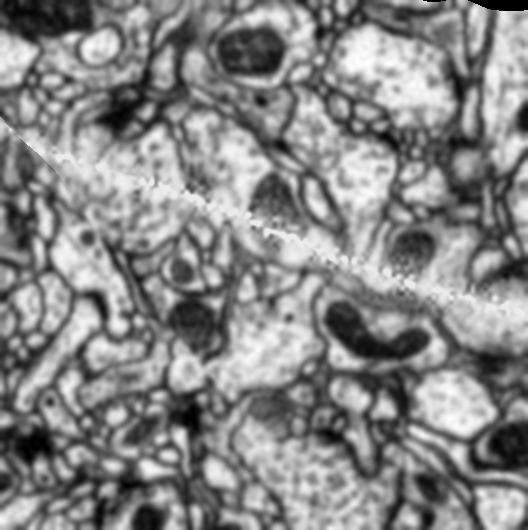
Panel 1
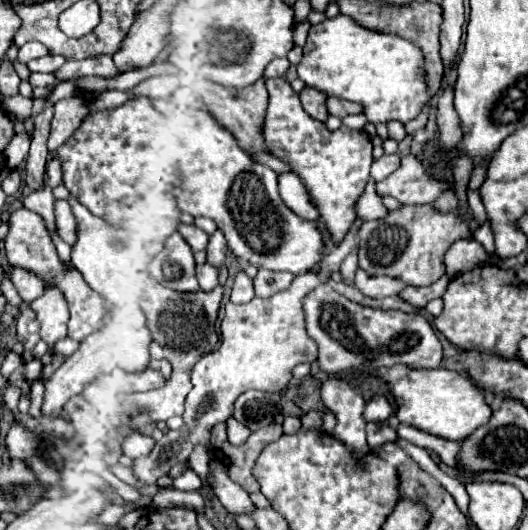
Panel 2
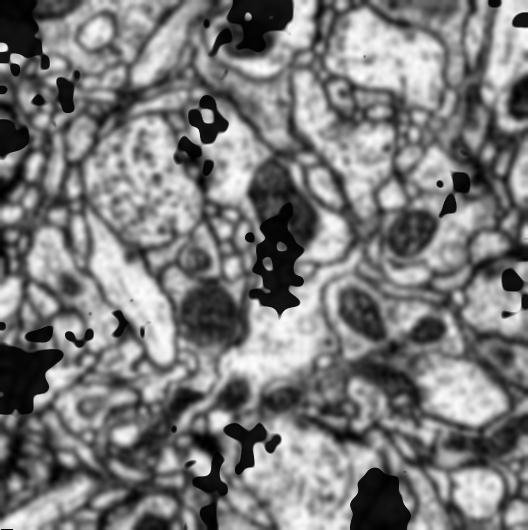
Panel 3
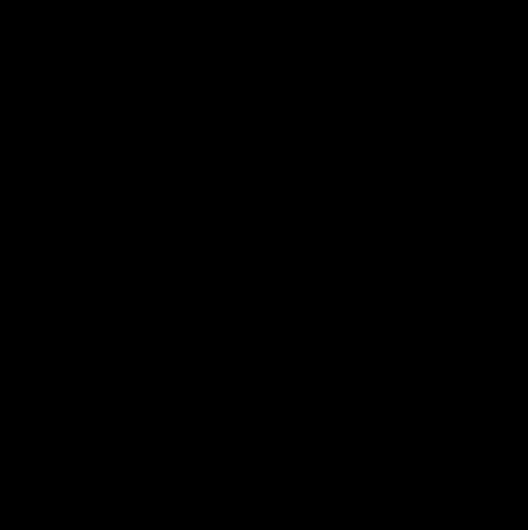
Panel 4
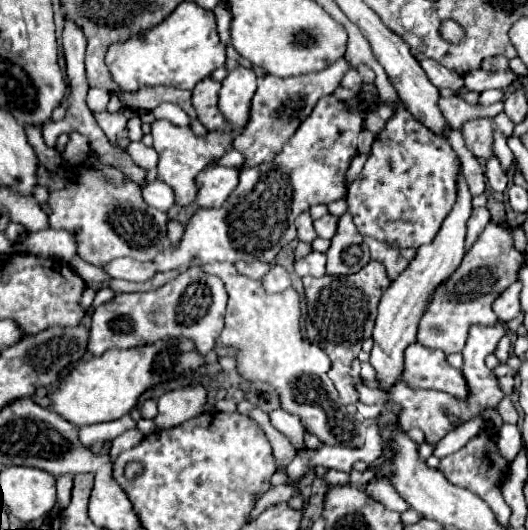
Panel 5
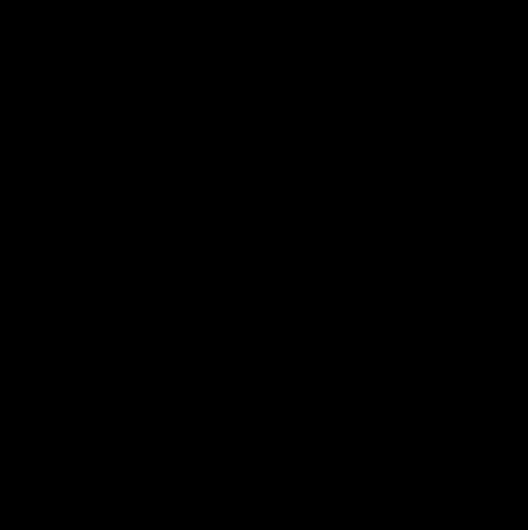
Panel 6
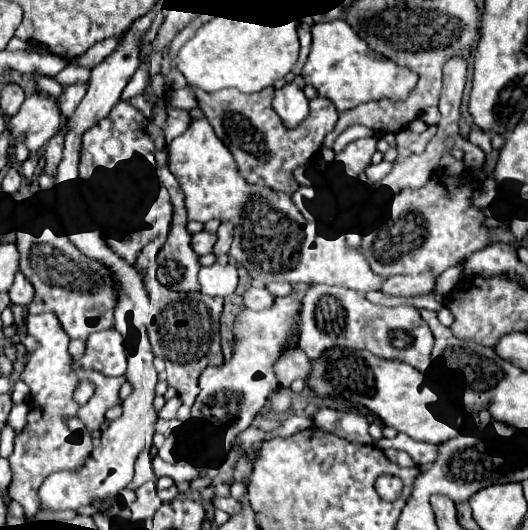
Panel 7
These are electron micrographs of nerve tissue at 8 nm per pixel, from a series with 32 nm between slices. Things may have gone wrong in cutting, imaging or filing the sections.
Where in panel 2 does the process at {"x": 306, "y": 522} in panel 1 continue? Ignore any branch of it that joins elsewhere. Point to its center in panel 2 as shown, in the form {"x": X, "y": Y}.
{"x": 336, "y": 507}

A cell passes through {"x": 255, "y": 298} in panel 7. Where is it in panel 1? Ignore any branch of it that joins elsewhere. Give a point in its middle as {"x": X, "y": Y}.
{"x": 247, "y": 290}

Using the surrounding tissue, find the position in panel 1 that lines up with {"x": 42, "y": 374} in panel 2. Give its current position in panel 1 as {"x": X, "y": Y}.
{"x": 16, "y": 369}

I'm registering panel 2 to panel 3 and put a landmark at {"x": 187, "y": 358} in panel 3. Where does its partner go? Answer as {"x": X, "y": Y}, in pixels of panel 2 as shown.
{"x": 162, "y": 368}

